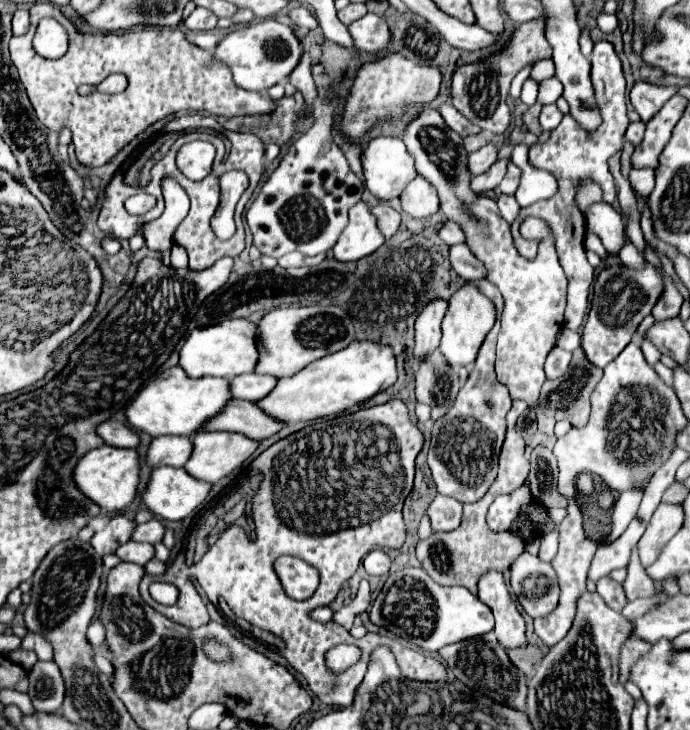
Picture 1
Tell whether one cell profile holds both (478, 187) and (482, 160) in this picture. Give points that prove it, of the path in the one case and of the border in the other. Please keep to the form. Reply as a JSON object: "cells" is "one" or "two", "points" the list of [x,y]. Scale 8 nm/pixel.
{"cells":"two","points":[[471,177],[479,176],[480,174],[483,174],[485,171],[488,171],[494,165],[494,162],[496,162],[496,160],[498,159]]}

